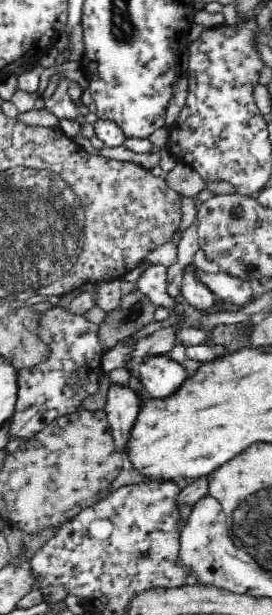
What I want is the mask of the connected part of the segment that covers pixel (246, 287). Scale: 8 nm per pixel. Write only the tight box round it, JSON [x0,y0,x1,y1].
[192,264,256,305]

